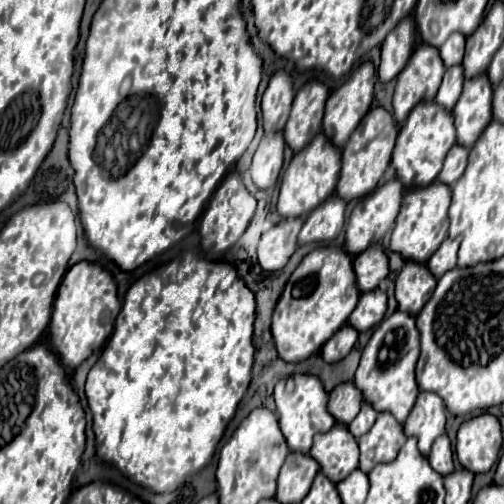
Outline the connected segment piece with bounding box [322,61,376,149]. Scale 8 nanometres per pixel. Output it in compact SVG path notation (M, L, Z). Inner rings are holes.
M362 63L360 67L356 67L348 79L342 83L342 87L338 87L326 101L326 113L324 113L324 125L322 125L322 133L338 147L342 149L348 143L348 137L354 133L356 125L362 121L364 113L368 113L372 99L374 99L374 83L376 83L376 69L374 65Z

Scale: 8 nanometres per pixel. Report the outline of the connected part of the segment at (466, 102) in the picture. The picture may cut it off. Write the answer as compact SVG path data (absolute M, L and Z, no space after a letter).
M486 75L464 81L462 95L452 111L454 125L458 131L458 145L470 149L476 143L476 137L492 121L492 83Z

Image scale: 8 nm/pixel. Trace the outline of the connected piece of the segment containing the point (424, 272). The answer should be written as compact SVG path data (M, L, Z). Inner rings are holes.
M406 261L396 279L398 309L410 315L420 313L420 309L428 303L428 297L432 297L432 289L436 289L436 277L432 277L428 267Z

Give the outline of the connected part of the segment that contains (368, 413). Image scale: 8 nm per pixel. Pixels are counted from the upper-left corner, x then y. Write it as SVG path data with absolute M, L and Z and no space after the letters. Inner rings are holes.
M362 403L362 409L360 409L358 417L348 425L348 431L350 431L356 439L360 439L364 433L368 433L368 429L372 429L372 425L374 425L374 421L376 421L376 415L378 415L378 413L374 411L372 405Z

